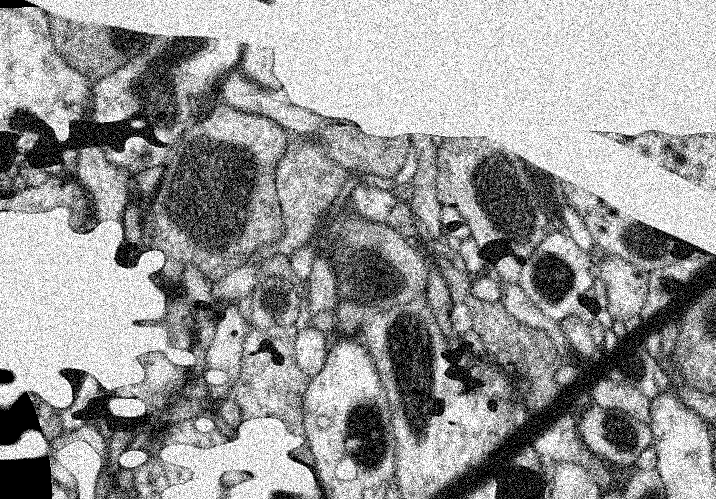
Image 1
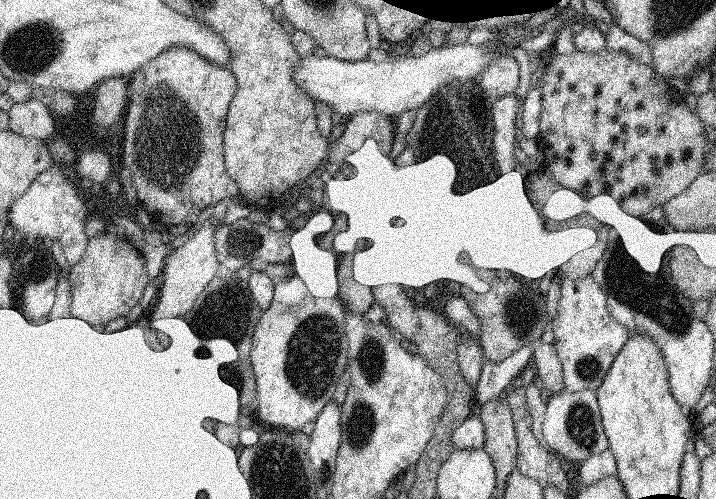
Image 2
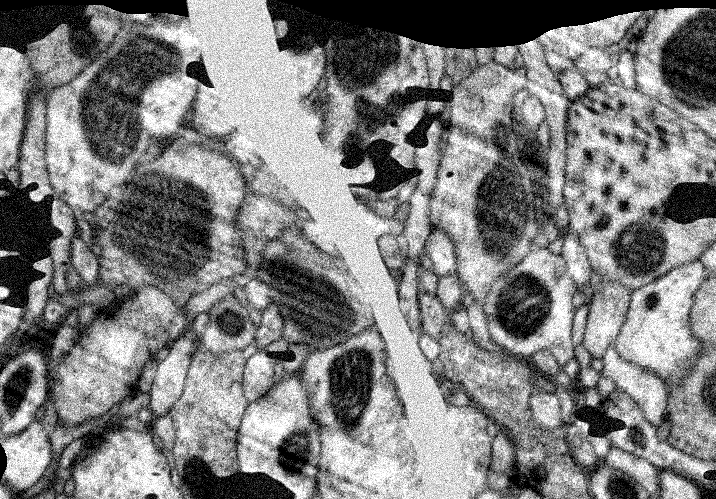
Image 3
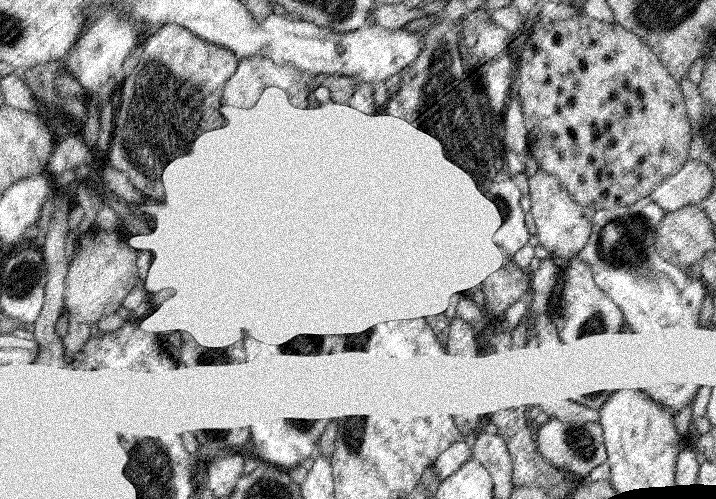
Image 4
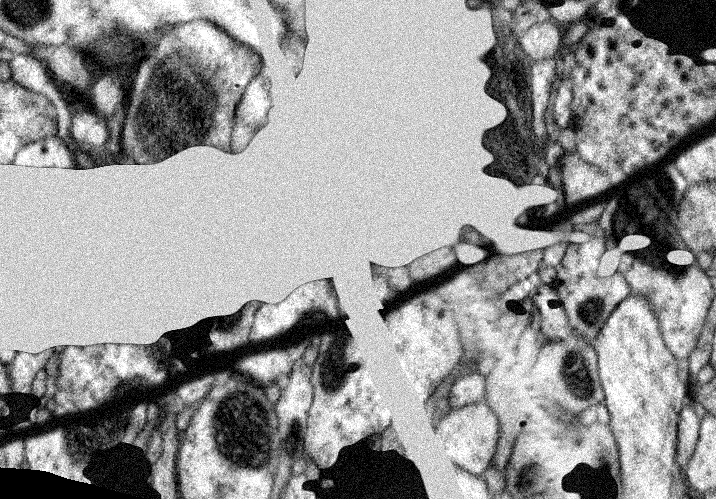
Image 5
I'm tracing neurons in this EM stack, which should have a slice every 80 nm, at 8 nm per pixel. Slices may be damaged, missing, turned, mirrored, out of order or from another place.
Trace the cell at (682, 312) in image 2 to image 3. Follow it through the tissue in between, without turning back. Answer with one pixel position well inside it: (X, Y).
(656, 335)

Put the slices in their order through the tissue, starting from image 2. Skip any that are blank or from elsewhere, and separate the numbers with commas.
2, 5, 4, 1, 3

